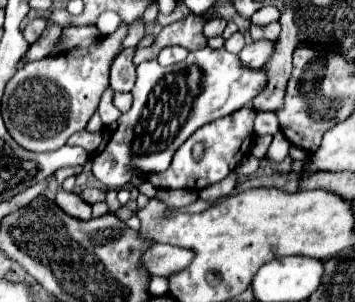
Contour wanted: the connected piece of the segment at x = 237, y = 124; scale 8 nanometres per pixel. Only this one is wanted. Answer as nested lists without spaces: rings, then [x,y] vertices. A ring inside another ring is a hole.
[[[246,106],[246,108],[236,110],[236,114],[230,114],[228,118],[220,118],[216,122],[210,122],[208,126],[202,126],[200,130],[196,130],[196,134],[192,134],[184,142],[184,146],[180,146],[180,150],[176,152],[176,156],[172,160],[172,166],[166,172],[152,174],[148,178],[148,182],[152,182],[158,190],[160,188],[182,188],[182,190],[200,192],[202,188],[224,180],[232,170],[236,170],[236,166],[242,162],[242,158],[246,158],[250,154],[250,148],[254,142],[254,132],[252,132],[254,118],[256,118],[256,108]],[[196,142],[206,144],[206,154],[204,154],[204,160],[200,160],[200,162],[192,160],[192,149]]]

